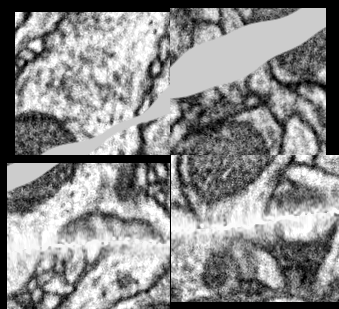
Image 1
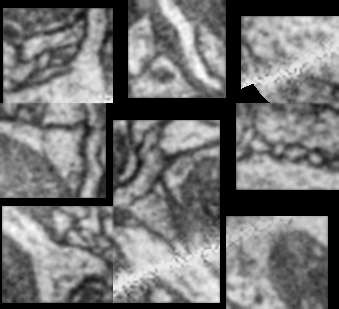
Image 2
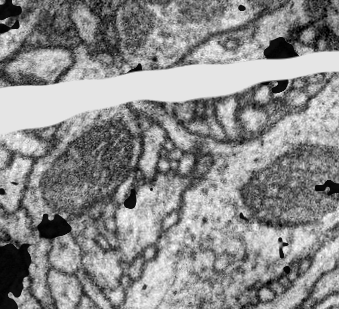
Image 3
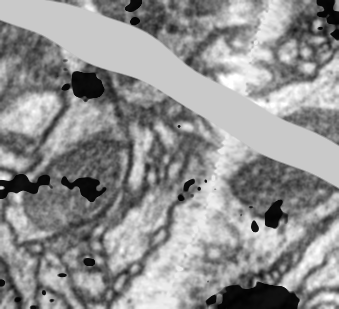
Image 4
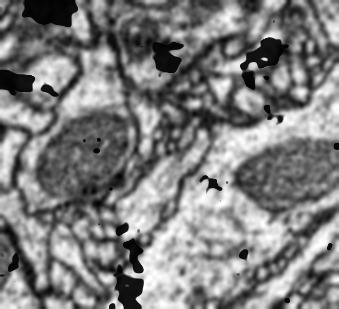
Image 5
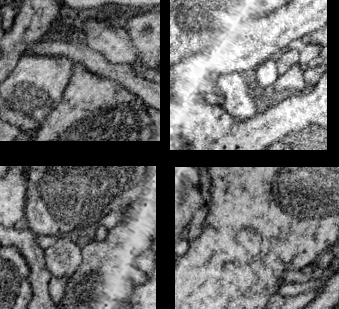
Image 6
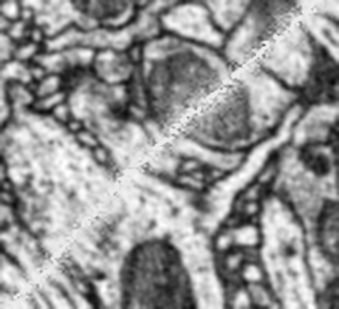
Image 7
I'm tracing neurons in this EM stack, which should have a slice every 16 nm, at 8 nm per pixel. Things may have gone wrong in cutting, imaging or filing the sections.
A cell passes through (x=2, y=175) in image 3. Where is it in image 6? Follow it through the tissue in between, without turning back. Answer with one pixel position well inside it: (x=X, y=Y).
(x=7, y=195)

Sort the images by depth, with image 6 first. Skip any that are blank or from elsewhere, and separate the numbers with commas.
6, 2, 7, 1, 3, 4, 5

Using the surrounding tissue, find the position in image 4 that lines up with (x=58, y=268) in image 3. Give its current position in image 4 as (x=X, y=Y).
(x=46, y=285)

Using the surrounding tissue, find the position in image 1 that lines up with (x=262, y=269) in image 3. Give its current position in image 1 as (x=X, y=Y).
(x=42, y=69)

